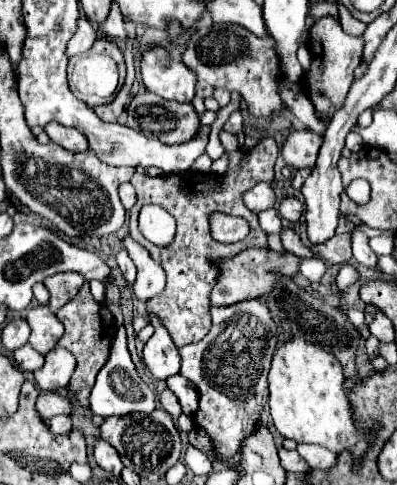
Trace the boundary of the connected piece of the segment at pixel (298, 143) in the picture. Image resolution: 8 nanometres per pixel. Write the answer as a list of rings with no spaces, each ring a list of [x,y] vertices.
[[[310,129],[292,131],[284,145],[282,145],[282,157],[288,167],[302,169],[312,167],[318,157],[318,149],[322,147],[322,137]]]

